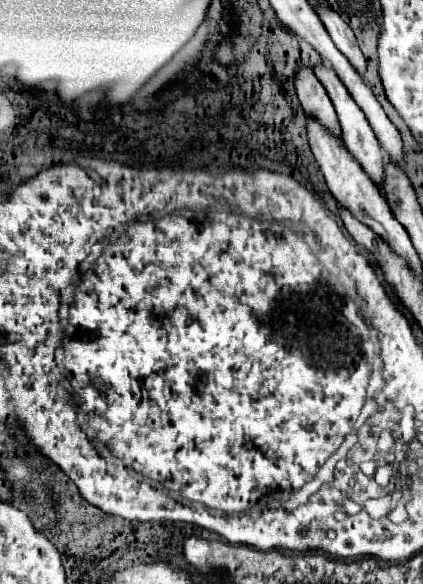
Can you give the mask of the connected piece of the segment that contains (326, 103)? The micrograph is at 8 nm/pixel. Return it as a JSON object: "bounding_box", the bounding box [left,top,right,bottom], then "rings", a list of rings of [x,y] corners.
{"bounding_box":[294,68,342,138],"rings":[[[300,68],[300,72],[296,74],[294,82],[296,82],[296,92],[298,92],[302,108],[314,120],[318,120],[332,136],[342,138],[342,130],[340,130],[340,122],[338,122],[336,110],[334,110],[328,94],[324,90],[324,86],[314,76],[314,72],[310,68]]]}

